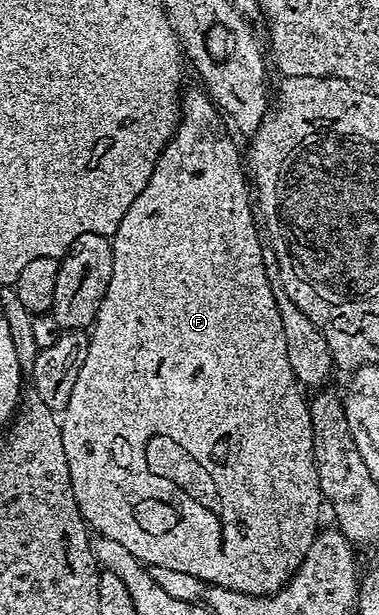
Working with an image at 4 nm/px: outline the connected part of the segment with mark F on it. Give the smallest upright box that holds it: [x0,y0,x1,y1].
[59,89,323,595]

